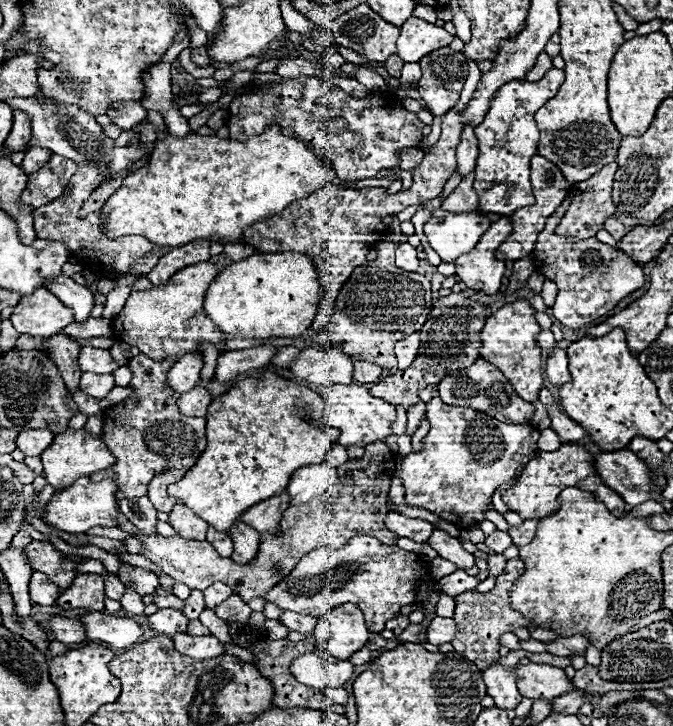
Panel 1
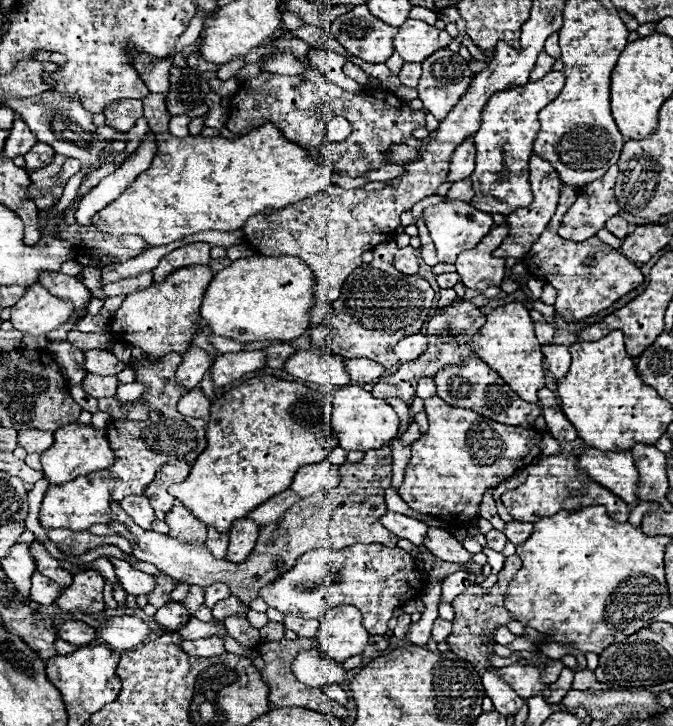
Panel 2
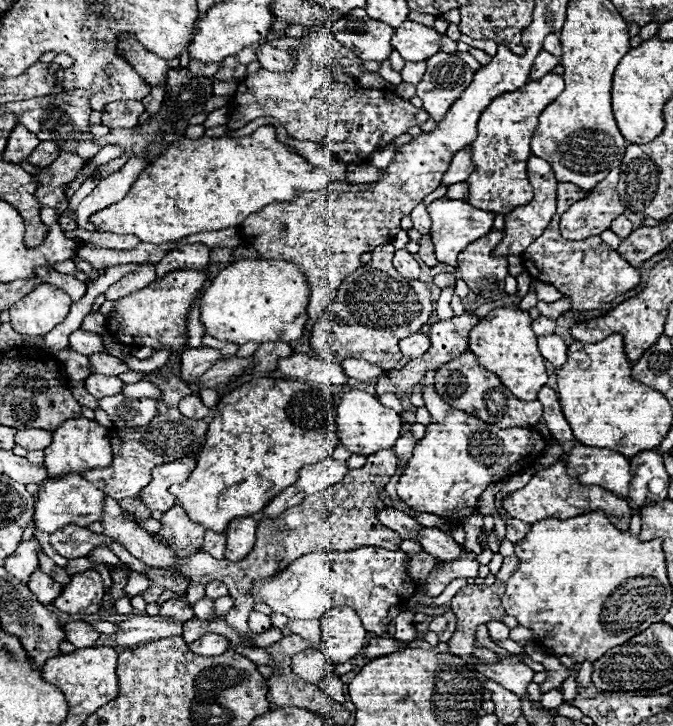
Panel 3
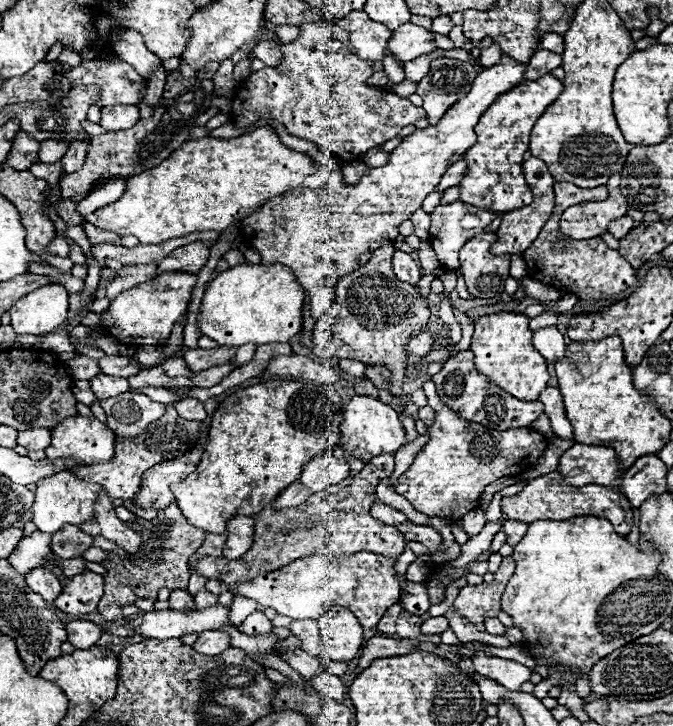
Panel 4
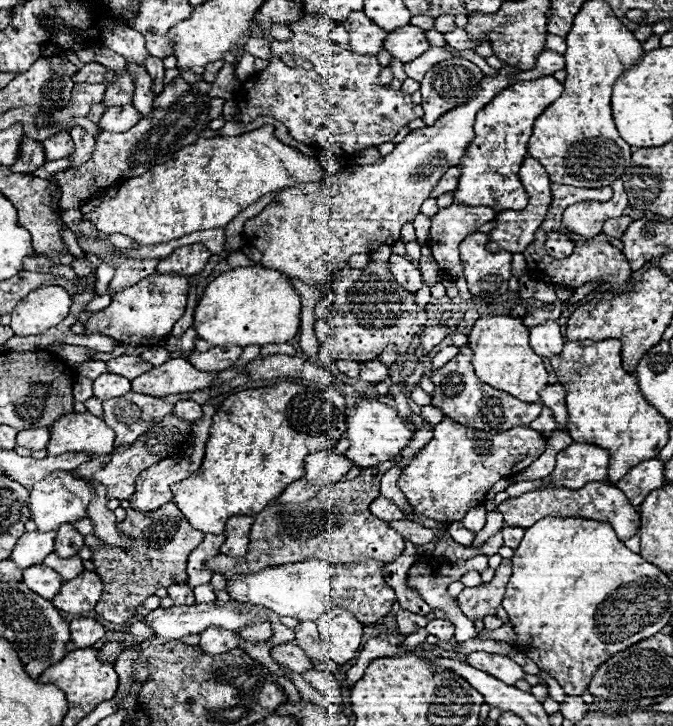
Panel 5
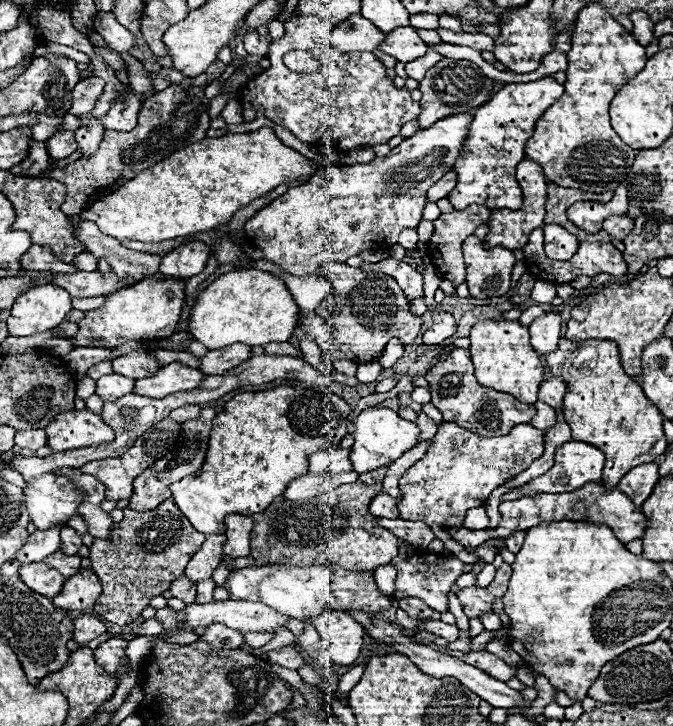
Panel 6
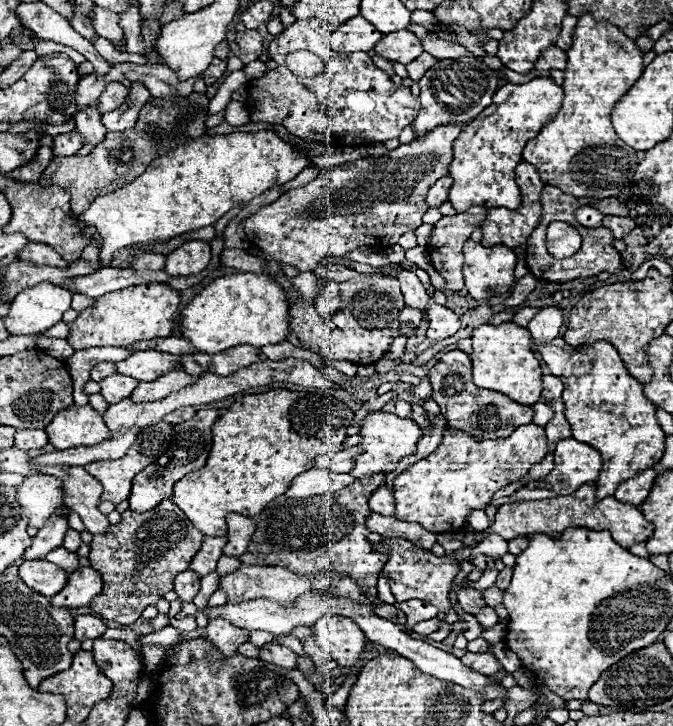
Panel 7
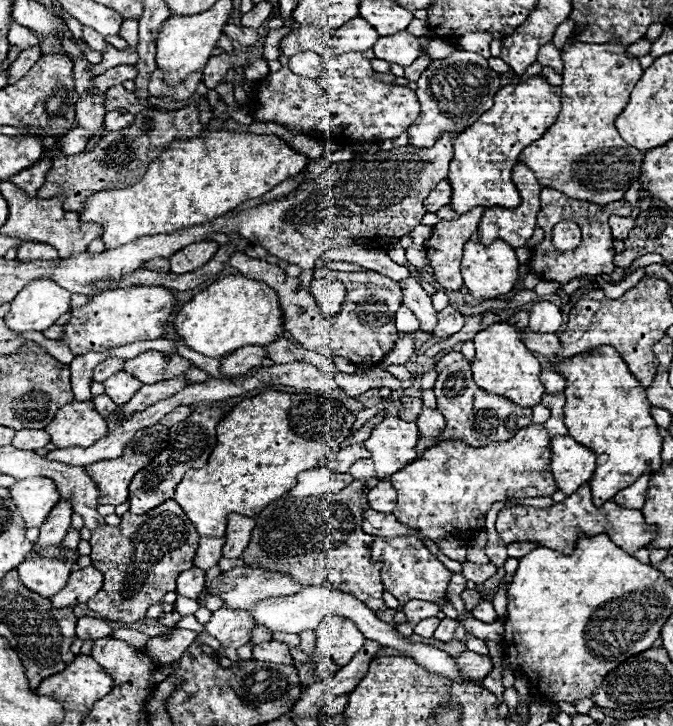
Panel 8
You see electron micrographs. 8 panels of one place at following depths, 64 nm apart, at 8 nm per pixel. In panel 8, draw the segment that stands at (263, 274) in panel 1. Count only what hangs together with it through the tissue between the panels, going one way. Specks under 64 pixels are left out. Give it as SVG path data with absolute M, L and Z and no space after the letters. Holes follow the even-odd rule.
M224 276L182 306L174 328L188 348L210 358L222 358L248 344L268 346L284 334L284 318L274 288L246 276Z

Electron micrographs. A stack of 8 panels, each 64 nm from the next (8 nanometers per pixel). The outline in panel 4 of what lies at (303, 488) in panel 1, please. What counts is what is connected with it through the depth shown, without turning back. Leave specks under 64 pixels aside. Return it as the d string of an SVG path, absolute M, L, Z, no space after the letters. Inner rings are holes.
M326 452L314 460L310 460L300 476L300 482L312 492L322 492L332 484L342 482L350 474L348 462L336 458L332 452Z

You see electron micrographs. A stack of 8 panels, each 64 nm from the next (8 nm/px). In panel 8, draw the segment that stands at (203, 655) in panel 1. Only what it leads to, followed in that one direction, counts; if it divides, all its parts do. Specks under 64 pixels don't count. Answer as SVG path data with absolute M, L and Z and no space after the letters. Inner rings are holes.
M222 608L214 612L210 622L206 624L206 632L222 644L230 660L236 660L238 658L236 650L242 644L250 642L252 630L254 630L254 620L250 618L250 614L242 610L230 610L230 608Z

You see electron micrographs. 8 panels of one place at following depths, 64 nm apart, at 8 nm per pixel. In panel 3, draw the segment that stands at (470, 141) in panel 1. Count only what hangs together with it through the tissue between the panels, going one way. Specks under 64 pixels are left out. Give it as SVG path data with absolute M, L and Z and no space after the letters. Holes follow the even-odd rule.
M466 146L466 148L458 150L458 154L454 154L454 160L452 160L448 172L442 178L442 184L450 186L450 184L456 184L456 182L464 182L472 174L472 170L474 170L472 148Z

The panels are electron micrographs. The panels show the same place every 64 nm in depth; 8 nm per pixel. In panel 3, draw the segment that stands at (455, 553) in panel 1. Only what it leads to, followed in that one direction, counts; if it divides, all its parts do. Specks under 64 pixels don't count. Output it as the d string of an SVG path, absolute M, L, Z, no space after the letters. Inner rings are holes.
M422 528L418 542L422 544L422 548L426 552L430 552L432 556L436 556L438 560L444 560L444 562L452 562L464 554L464 548L460 544L456 544L452 536L438 528Z

